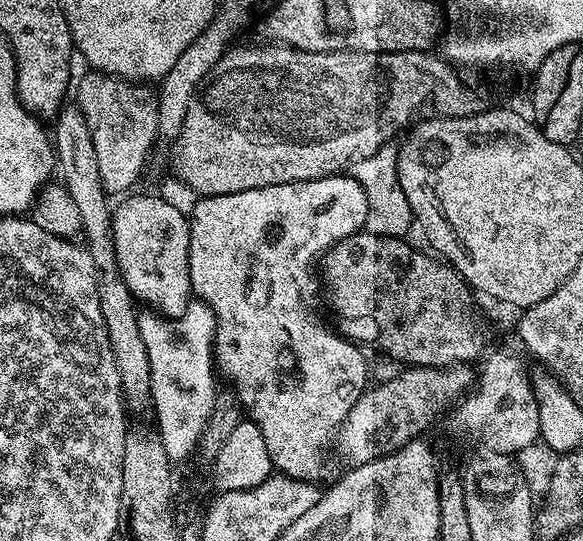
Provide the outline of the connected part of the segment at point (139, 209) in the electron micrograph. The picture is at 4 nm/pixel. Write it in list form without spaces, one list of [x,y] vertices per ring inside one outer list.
[[[159,195],[132,196],[125,196],[121,200],[125,201],[117,209],[115,206],[110,217],[115,268],[119,269],[126,287],[137,302],[145,301],[144,305],[149,310],[163,317],[181,317],[194,297],[188,266],[189,218],[177,208],[170,207]]]

